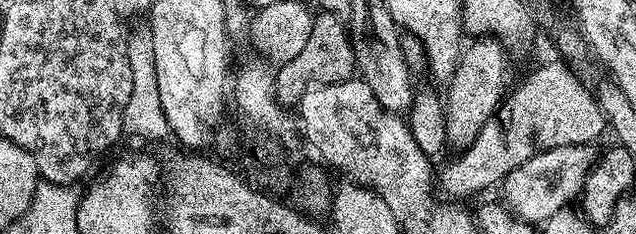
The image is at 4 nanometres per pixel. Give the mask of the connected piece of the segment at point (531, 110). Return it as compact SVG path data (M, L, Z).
M556 59L557 61L553 61L550 65L541 65L538 67L534 73L529 73L525 78L522 79L521 82L514 84L512 86L511 92L504 98L503 104L499 110L499 120L494 119L492 121L488 121L487 124L483 127L481 131L477 135L475 135L475 143L471 143L467 146L466 149L460 150L456 155L453 155L453 158L450 159L449 162L446 163L445 166L440 166L439 169L439 189L441 189L446 198L449 199L465 199L461 197L469 197L472 193L481 193L484 189L489 189L496 186L498 183L504 181L505 176L508 175L511 171L515 171L515 167L519 167L523 163L527 163L527 159L529 157L534 157L536 153L542 153L543 151L547 151L548 149L554 149L555 147L571 147L572 145L593 145L596 142L596 137L600 135L601 132L606 132L607 122L605 120L604 115L601 113L601 109L597 105L597 99L592 88L589 89L584 85L583 82L580 81L579 78L576 77L575 74L572 73L570 66L566 64L564 60Z

